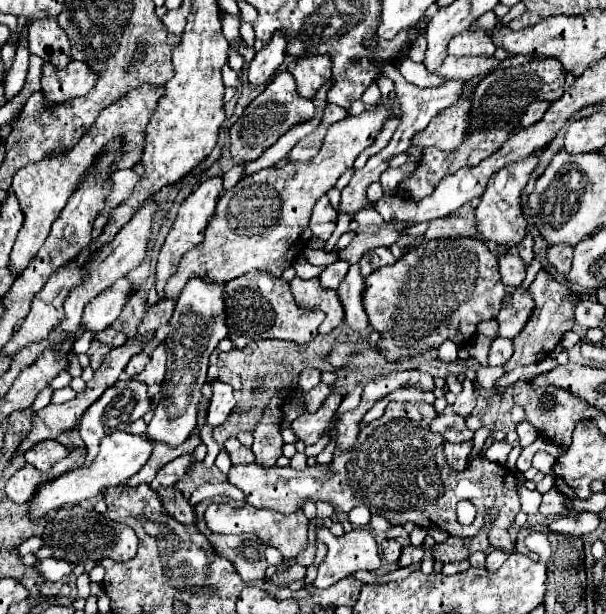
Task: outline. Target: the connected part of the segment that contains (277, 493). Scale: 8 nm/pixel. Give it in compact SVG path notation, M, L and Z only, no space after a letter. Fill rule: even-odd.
M419 401L419 403L389 403L385 409L385 415L373 423L367 423L365 429L361 429L357 445L349 451L343 451L337 447L335 457L329 465L315 465L315 467L307 467L303 471L295 471L293 467L273 467L273 469L263 469L255 463L251 465L233 465L227 481L231 485L235 485L237 489L241 489L245 493L245 501L249 505L253 505L255 509L271 509L271 511L279 511L283 515L291 515L293 511L301 509L301 505L311 499L311 501L329 501L333 507L337 507L339 511L349 513L353 507L357 505L365 505L373 515L381 515L385 519L389 519L393 525L403 525L407 521L411 521L413 525L431 529L431 527L439 527L445 529L449 535L457 535L457 537L473 537L477 535L477 531L483 527L483 515L489 507L497 507L499 509L499 517L495 519L493 527L491 527L491 545L505 551L505 553L513 553L515 551L515 543L509 537L509 527L515 521L515 515L521 511L519 505L519 495L517 495L517 477L511 471L511 489L507 489L505 479L509 475L507 467L499 465L499 463L491 463L489 459L485 459L483 455L477 455L470 465L464 471L455 471L447 465L447 459L443 455L443 437L441 435L431 435L431 431L427 431L431 419L435 417L435 407ZM459 501L471 501L477 507L477 517L475 523L463 527L457 523L457 515L455 515L455 507Z

